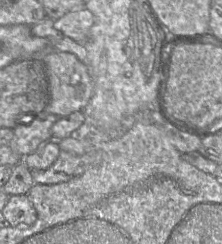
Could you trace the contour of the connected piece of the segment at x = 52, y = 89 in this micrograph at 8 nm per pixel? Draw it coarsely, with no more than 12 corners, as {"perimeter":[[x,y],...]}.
{"perimeter":[[74,54],[40,58],[50,98],[44,111],[83,111],[93,93],[88,66]]}

